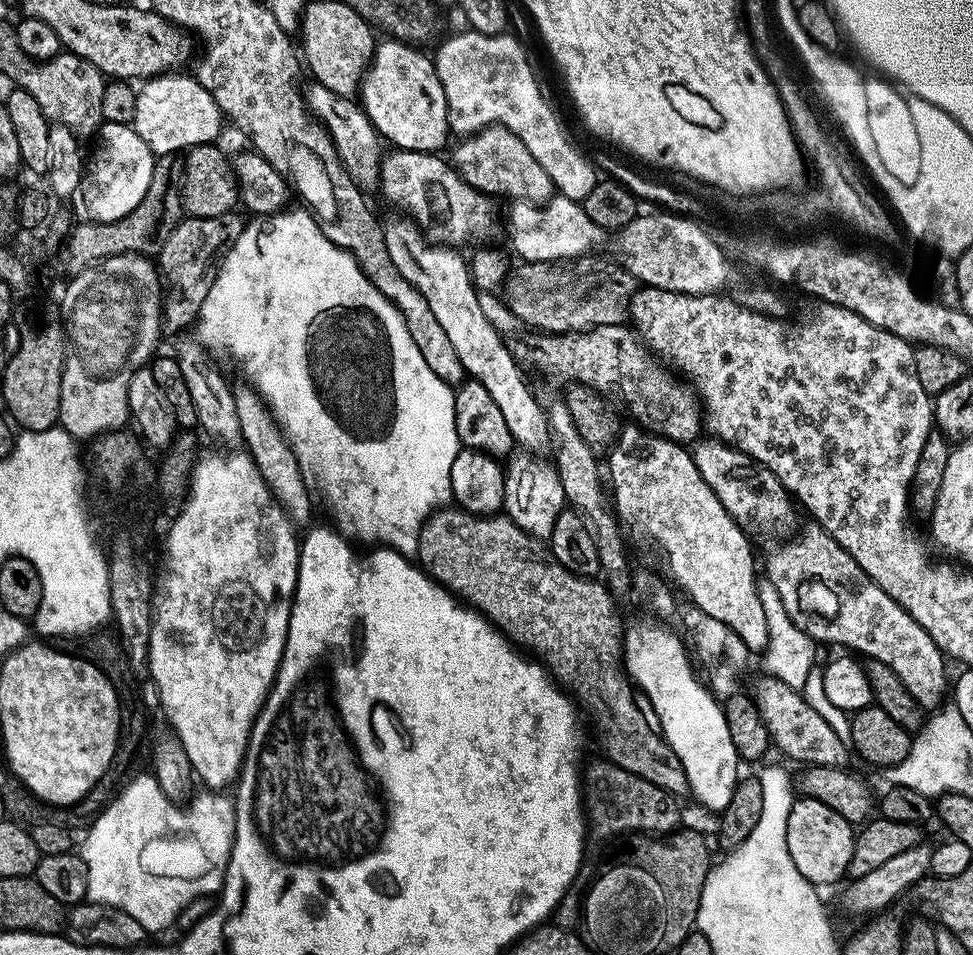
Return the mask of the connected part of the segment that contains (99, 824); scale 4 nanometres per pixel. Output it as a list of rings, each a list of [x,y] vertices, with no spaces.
[[[147,775],[134,777],[105,806],[104,813],[93,822],[84,840],[82,855],[88,867],[87,899],[93,904],[126,910],[148,934],[170,927],[179,916],[181,929],[187,930],[213,908],[213,897],[211,900],[208,895],[219,893],[224,886],[224,867],[228,864],[236,829],[236,806],[229,797],[227,800],[224,794],[212,790],[201,791],[201,796],[193,795],[186,806],[181,806],[162,794],[155,775]]]

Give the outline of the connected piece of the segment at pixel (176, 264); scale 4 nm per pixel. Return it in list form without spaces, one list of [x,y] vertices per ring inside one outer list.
[[[234,210],[224,215],[216,215],[214,218],[186,216],[168,233],[166,242],[156,256],[161,277],[167,285],[170,284],[170,289],[165,289],[161,301],[161,327],[167,333],[180,332],[186,327],[189,329],[195,323],[211,284],[211,281],[206,279],[209,275],[208,266],[214,256],[219,257],[232,246],[244,229],[245,223],[245,217],[242,218]]]

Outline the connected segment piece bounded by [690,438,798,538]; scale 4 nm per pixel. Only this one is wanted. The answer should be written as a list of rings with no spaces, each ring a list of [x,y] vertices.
[[[697,439],[691,445],[692,460],[698,466],[698,474],[702,474],[706,486],[714,490],[718,502],[726,506],[736,523],[749,534],[757,532],[760,536],[791,537],[798,528],[797,509],[794,507],[793,497],[784,489],[778,477],[744,452],[729,448],[723,440],[704,439]]]

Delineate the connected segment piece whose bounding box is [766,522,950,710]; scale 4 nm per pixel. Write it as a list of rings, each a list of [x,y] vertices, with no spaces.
[[[808,522],[803,528],[804,525],[798,534],[785,539],[781,548],[776,548],[769,554],[766,570],[766,577],[778,590],[782,605],[785,606],[786,614],[793,620],[794,626],[800,627],[812,641],[821,645],[841,644],[844,650],[861,652],[856,654],[868,660],[886,662],[886,666],[890,666],[890,670],[894,670],[894,674],[902,678],[902,686],[910,690],[921,708],[939,709],[944,691],[947,688],[949,691],[950,680],[948,684],[947,678],[944,677],[943,664],[946,663],[946,657],[930,638],[930,634],[926,634],[926,630],[922,630],[922,626],[918,626],[918,622],[914,622],[914,618],[910,618],[910,614],[906,614],[906,610],[902,610],[902,606],[898,606],[898,602],[894,602],[894,598],[890,598],[890,594],[882,590],[882,586],[874,583],[870,574],[866,574],[866,570],[862,570],[862,566],[858,566],[858,562],[854,562],[854,558],[850,558],[850,554],[846,554],[842,546],[838,546],[838,542],[834,542],[834,538],[825,528],[815,522]]]

